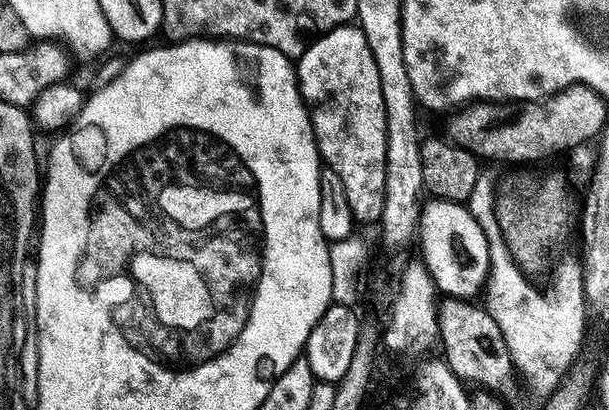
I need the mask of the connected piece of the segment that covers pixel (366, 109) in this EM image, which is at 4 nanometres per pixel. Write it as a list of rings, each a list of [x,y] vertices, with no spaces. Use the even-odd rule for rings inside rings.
[[[346,25],[337,27],[333,31],[327,31],[316,36],[317,39],[306,46],[300,59],[296,60],[295,70],[297,73],[297,87],[301,90],[301,98],[305,101],[305,106],[309,108],[309,119],[313,123],[313,140],[317,142],[317,152],[321,154],[321,162],[324,166],[330,167],[343,181],[343,190],[347,192],[347,205],[351,205],[351,213],[358,224],[373,223],[380,224],[383,217],[384,207],[384,171],[385,158],[387,157],[387,121],[385,120],[385,109],[383,93],[380,89],[379,69],[376,67],[375,57],[368,47],[367,37],[357,25]]]

